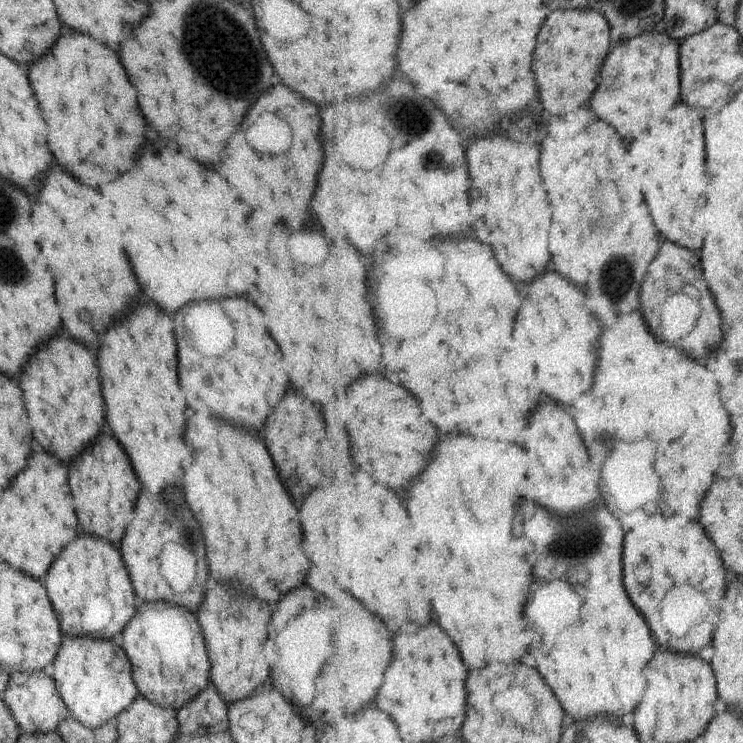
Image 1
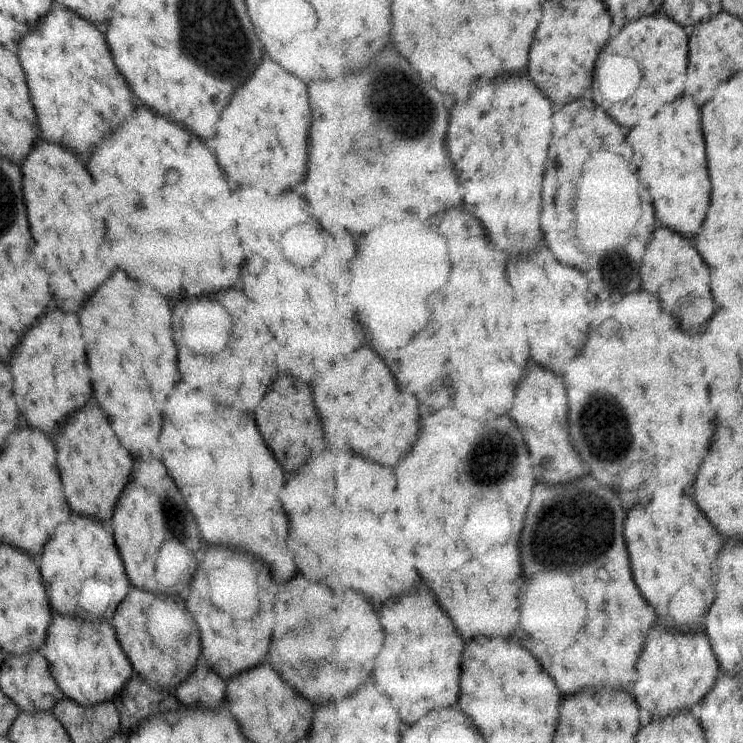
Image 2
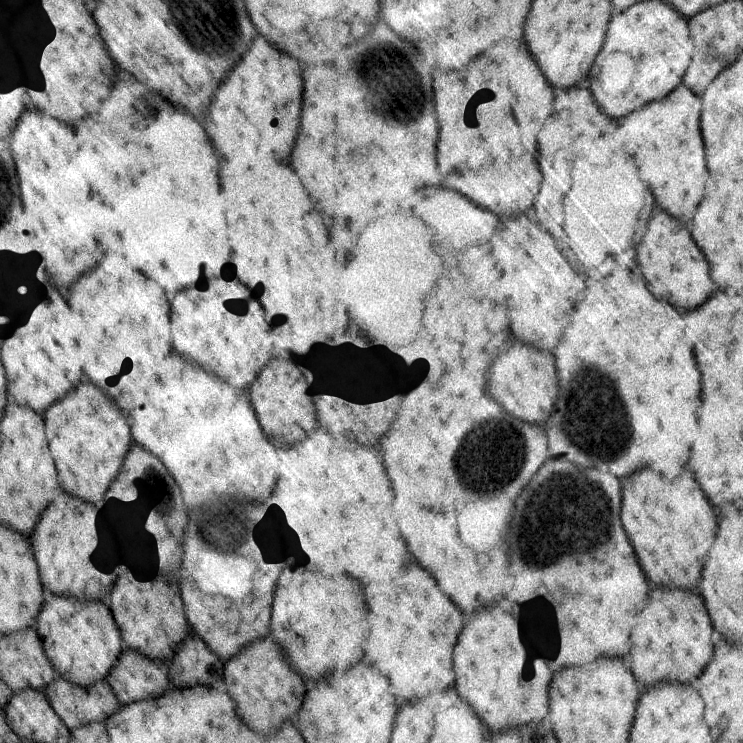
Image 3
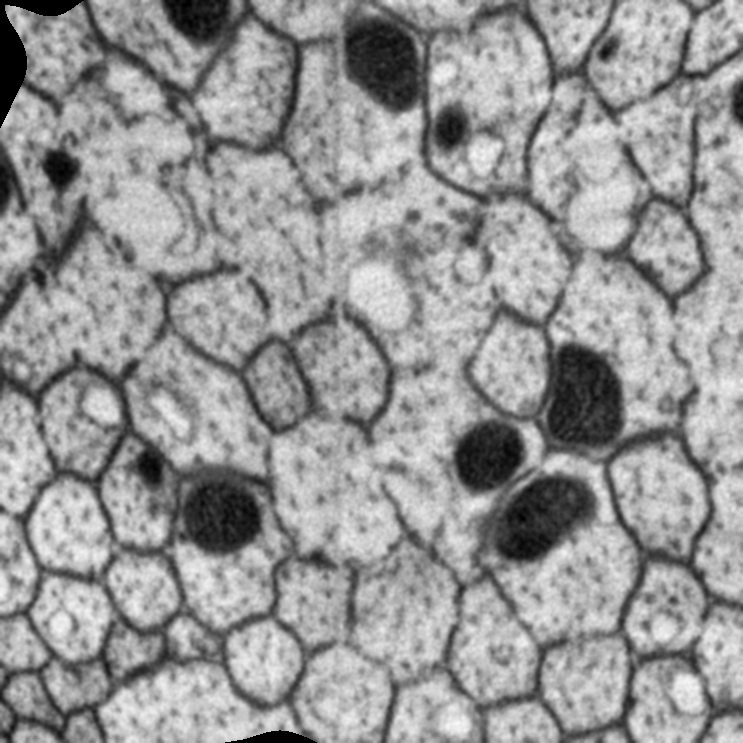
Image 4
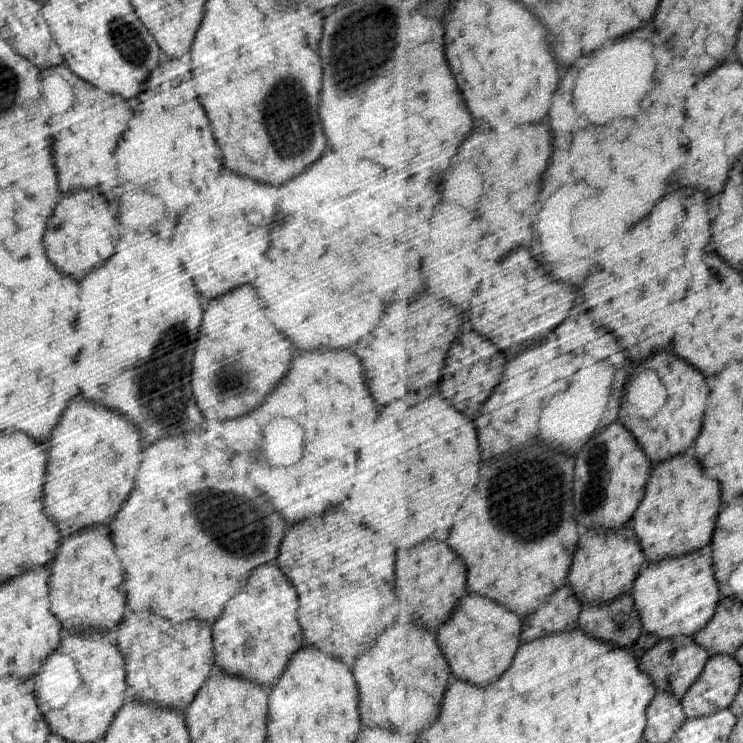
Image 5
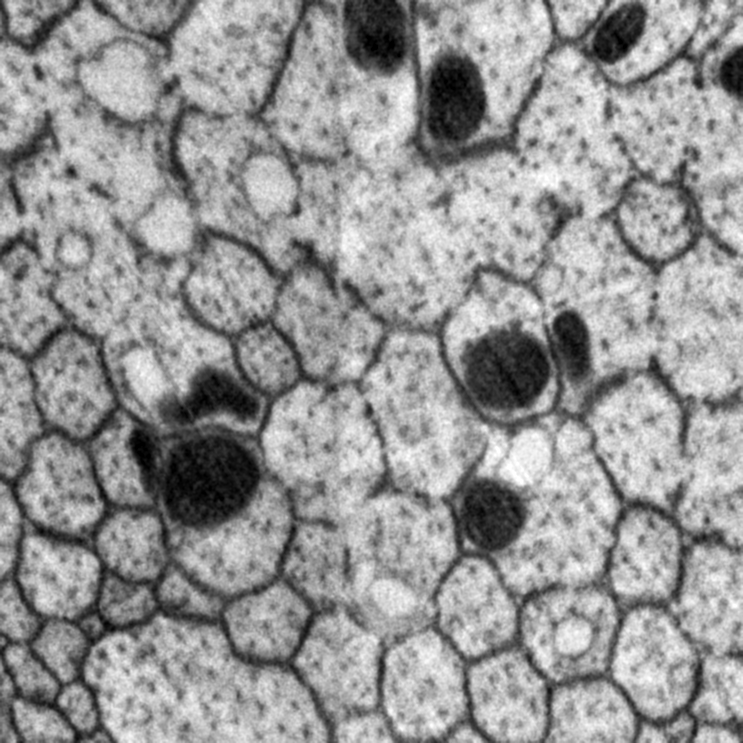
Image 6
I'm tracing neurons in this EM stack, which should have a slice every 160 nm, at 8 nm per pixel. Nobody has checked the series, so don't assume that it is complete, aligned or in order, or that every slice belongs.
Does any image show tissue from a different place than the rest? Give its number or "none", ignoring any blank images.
none

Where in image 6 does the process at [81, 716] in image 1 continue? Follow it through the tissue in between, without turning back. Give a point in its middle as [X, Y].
[60, 580]

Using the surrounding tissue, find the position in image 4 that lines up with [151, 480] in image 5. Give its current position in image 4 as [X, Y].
[591, 480]

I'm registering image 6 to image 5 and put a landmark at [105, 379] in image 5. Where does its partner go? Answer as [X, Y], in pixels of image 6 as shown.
[637, 379]

